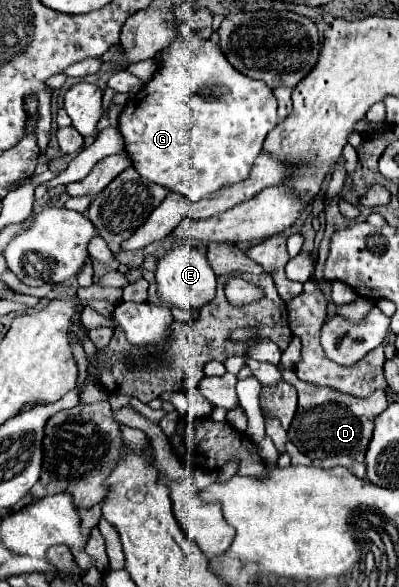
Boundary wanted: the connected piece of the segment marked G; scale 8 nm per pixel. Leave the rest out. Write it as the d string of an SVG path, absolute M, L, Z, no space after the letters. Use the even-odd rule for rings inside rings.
M183 22L181 36L169 44L163 66L121 112L119 130L125 138L125 150L133 162L133 168L143 178L179 192L191 202L199 202L203 196L247 178L255 158L263 150L269 130L273 130L277 122L277 102L271 88L265 82L239 74L227 58L223 58L217 44L199 38Z

